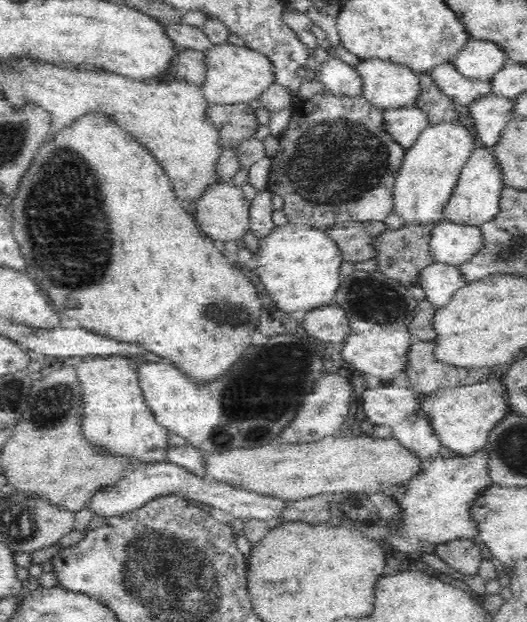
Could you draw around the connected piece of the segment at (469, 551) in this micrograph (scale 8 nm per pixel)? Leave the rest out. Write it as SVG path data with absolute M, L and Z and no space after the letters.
M457 539L444 542L438 547L438 554L450 567L464 574L476 575L484 559L486 542L478 539Z

